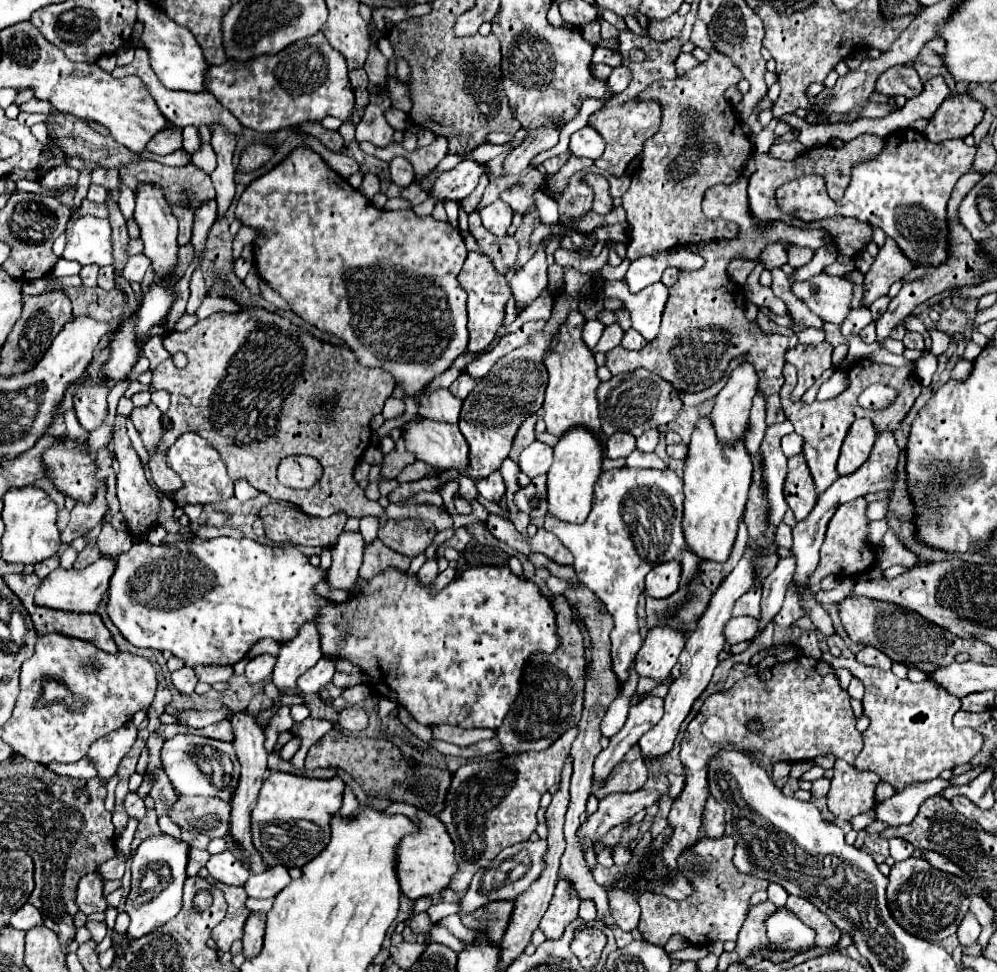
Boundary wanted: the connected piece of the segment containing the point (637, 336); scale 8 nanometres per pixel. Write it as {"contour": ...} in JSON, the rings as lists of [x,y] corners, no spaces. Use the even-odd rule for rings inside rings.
{"contour":[[[629,329],[625,335],[623,335],[623,347],[627,347],[627,349],[639,349],[639,341],[645,341],[643,339],[643,335],[641,333],[637,333],[635,329]]]}

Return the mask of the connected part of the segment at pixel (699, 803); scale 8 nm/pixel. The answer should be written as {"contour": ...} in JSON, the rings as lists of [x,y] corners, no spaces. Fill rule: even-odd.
{"contour":[[[807,655],[773,665],[771,679],[761,679],[759,673],[751,673],[737,681],[729,691],[709,695],[681,739],[679,757],[685,767],[685,787],[673,801],[669,813],[669,825],[675,827],[675,833],[671,841],[661,847],[667,869],[675,871],[681,851],[699,839],[701,815],[709,797],[707,765],[711,757],[727,747],[735,747],[759,765],[773,765],[777,761],[813,761],[819,755],[835,755],[837,759],[853,763],[863,749],[863,739],[855,729],[855,721],[849,693],[841,689],[835,669],[827,661]],[[749,721],[759,721],[763,731],[751,733]]]}

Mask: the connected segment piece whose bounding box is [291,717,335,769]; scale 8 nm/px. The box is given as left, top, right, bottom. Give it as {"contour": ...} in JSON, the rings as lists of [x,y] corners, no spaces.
{"contour":[[[307,717],[305,721],[301,721],[299,725],[295,725],[293,727],[293,731],[301,737],[301,747],[299,747],[299,751],[293,755],[293,765],[297,767],[297,769],[301,769],[303,767],[303,763],[305,763],[305,757],[307,757],[307,751],[309,751],[309,747],[311,745],[315,745],[325,733],[331,730],[334,727],[334,723],[328,721],[326,719],[316,719],[313,717]]]}

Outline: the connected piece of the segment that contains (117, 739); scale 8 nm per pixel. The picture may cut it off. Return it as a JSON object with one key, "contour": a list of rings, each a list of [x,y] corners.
{"contour":[[[127,723],[125,727],[119,727],[105,737],[99,737],[87,751],[87,757],[97,765],[99,777],[103,781],[109,781],[121,759],[129,753],[129,749],[135,745],[137,739],[137,727],[133,723]]]}

